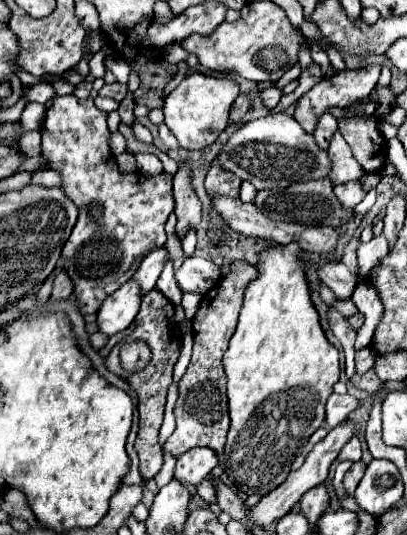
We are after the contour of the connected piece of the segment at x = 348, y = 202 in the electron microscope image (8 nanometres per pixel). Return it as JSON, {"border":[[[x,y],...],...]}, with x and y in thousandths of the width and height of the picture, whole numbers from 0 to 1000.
{"border":[[[857,338],[843,346],[823,346],[823,364],[828,372],[848,383],[848,387],[872,387],[877,379],[887,379],[887,372],[897,368],[897,350],[892,338]]]}

